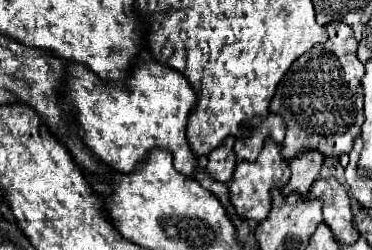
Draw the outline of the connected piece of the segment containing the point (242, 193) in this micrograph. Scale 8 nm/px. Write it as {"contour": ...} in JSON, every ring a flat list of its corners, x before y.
{"contour":[[266,142,260,156,254,162,238,162,234,170,234,180,230,182,230,200,236,212,248,220,264,220,272,206,272,188,284,188,290,178,290,162,282,158,280,144]]}

